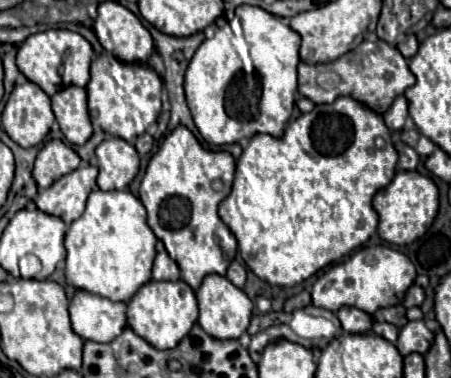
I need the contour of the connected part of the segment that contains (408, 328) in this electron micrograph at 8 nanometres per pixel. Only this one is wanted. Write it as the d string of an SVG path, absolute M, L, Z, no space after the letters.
M415 320L415 322L407 322L399 330L399 340L395 346L401 352L401 356L407 356L411 352L425 354L431 344L433 344L433 332L421 320Z

